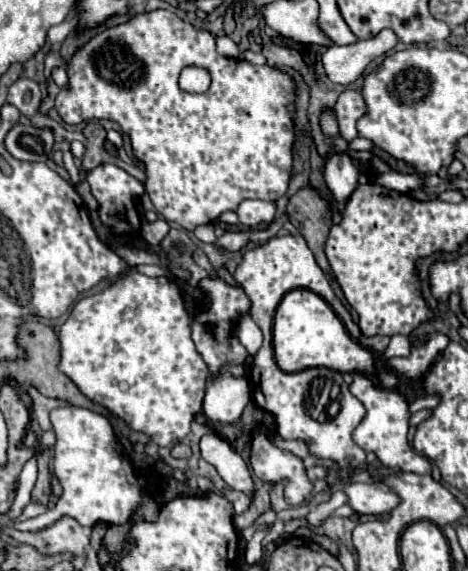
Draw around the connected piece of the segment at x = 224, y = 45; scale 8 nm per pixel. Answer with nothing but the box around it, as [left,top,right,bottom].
[217,37,241,57]

